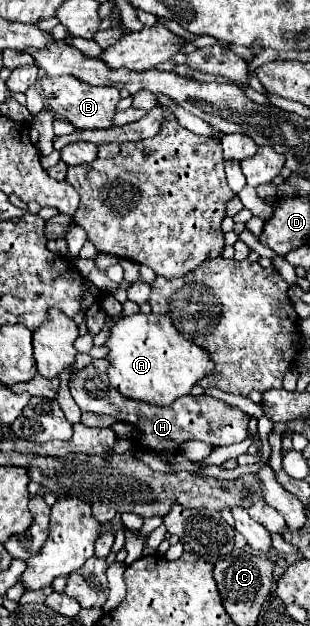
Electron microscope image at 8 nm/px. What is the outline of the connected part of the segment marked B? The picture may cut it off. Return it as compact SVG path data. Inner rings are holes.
M69 75L63 77L41 77L39 81L43 95L49 103L49 107L61 115L61 119L69 121L71 125L75 125L77 129L107 129L113 127L113 115L117 111L117 103L119 103L119 89L115 87L93 87L89 83L83 83L79 79L71 79Z

